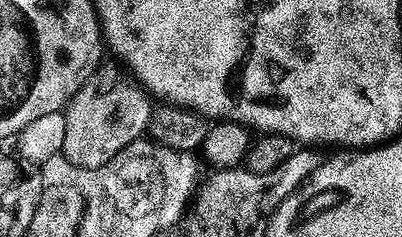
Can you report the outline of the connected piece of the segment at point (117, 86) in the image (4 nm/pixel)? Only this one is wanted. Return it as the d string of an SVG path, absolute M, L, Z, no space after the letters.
M107 70L104 74L96 72L69 99L64 113L65 134L61 154L73 165L84 166L91 172L98 171L118 150L144 137L153 120L152 99L142 86L124 78L115 70Z

